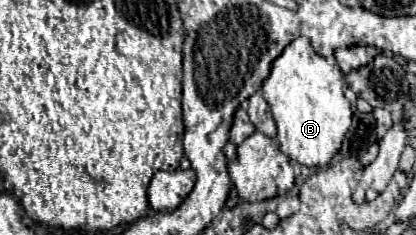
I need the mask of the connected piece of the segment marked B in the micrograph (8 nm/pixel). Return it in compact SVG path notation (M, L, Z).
M306 37L292 41L272 63L272 73L262 85L264 99L272 107L278 125L280 151L306 167L322 167L342 147L352 123L352 109L342 93L344 73L320 57Z

